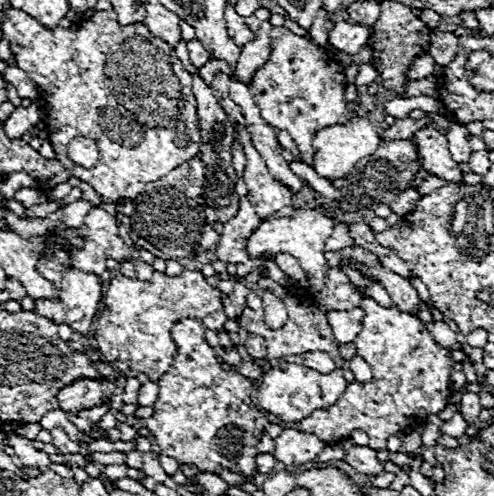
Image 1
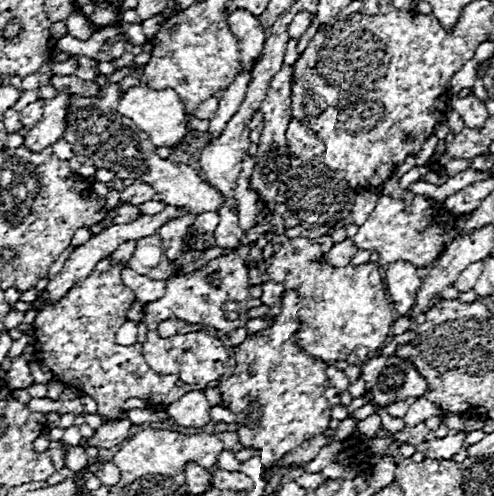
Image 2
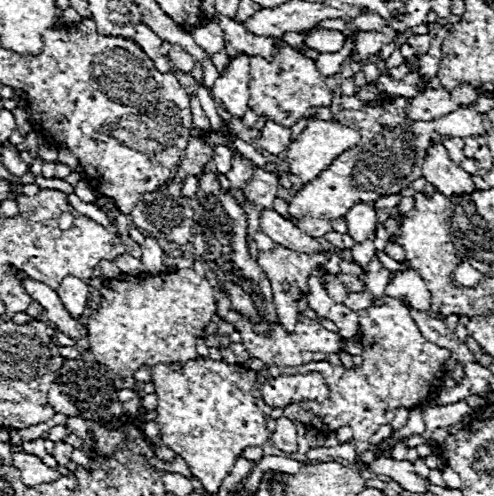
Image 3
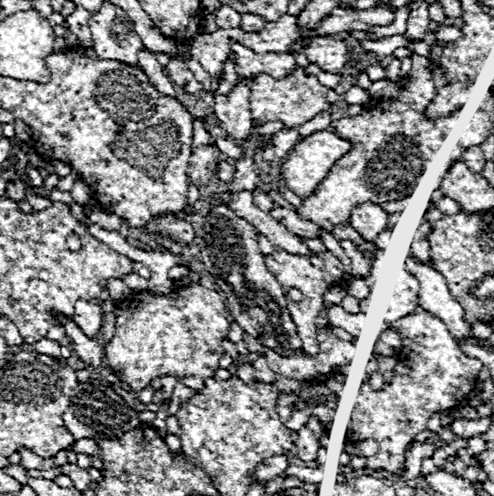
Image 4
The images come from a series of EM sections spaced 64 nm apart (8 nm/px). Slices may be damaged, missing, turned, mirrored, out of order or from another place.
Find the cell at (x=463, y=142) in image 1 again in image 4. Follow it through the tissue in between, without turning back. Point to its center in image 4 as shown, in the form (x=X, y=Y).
(x=473, y=158)

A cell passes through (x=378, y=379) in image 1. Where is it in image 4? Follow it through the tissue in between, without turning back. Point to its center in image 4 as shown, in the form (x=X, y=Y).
(x=433, y=377)

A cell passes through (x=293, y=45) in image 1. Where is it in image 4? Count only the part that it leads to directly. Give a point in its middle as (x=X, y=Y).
(x=296, y=99)

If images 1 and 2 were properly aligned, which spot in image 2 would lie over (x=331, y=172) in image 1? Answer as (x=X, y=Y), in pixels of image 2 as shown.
(x=162, y=135)

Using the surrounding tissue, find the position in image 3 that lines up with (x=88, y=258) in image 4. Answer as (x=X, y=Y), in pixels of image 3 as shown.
(x=81, y=238)

